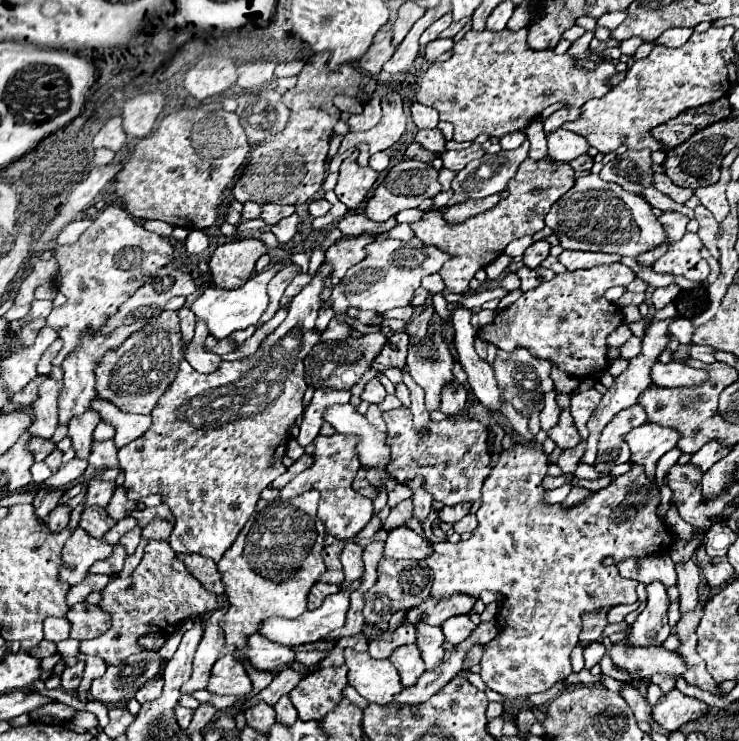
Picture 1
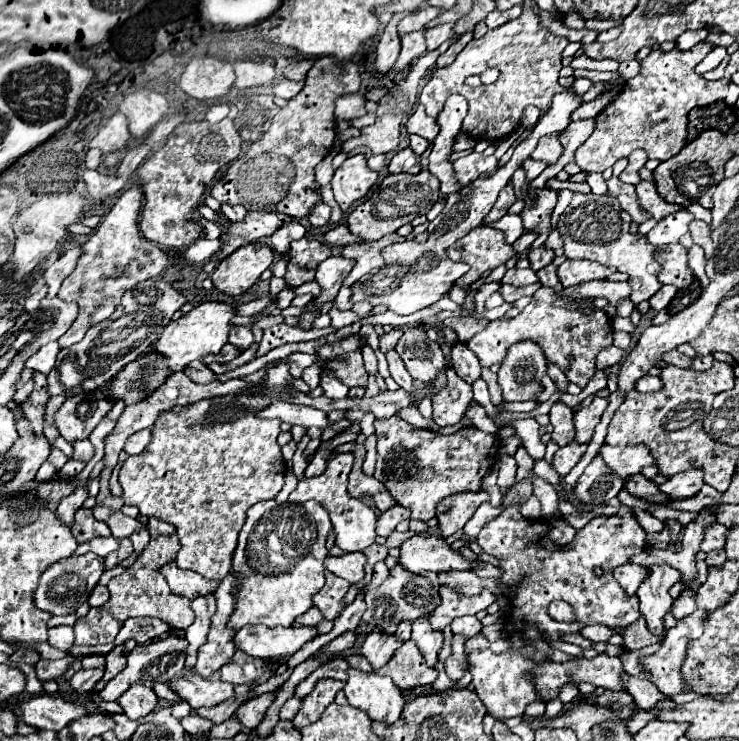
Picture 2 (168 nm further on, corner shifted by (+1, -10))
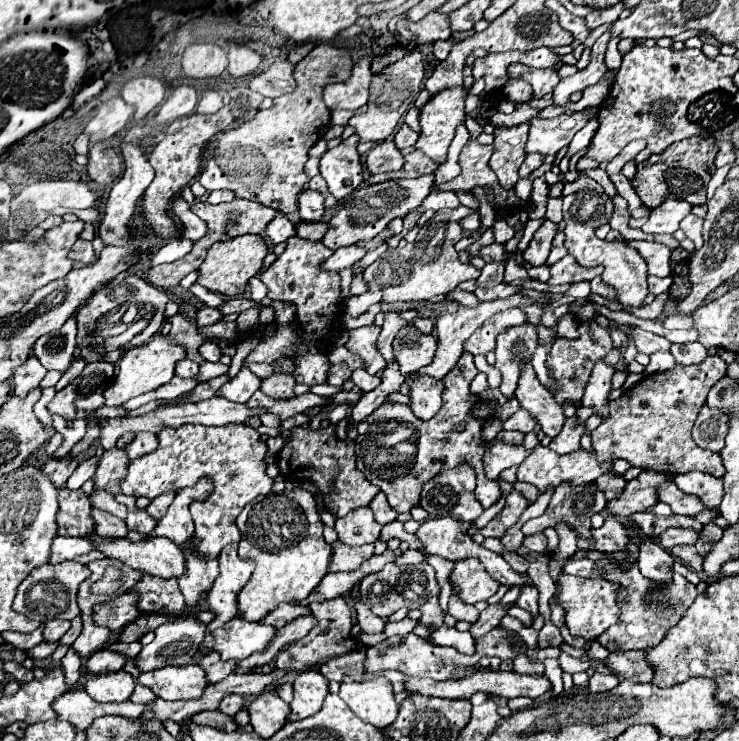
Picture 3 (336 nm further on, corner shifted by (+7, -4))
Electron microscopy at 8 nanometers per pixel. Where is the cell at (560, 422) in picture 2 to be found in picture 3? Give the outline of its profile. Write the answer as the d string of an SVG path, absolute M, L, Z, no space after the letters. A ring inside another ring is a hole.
M525 363L521 367L519 385L515 389L515 399L519 401L521 409L527 409L529 415L537 421L537 425L541 425L547 437L551 439L557 437L557 433L561 431L565 423L563 407L557 405L553 395L539 383L531 363Z

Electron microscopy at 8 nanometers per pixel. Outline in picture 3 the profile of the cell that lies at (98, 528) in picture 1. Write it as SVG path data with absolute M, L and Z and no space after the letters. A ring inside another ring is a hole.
M59 489L59 513L57 513L57 535L67 537L83 537L95 531L95 523L91 519L91 499L81 489L71 491Z

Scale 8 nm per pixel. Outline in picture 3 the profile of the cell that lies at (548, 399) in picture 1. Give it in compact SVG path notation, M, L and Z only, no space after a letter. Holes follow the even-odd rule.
M413 377L413 385L409 385L411 409L419 419L431 419L441 409L441 393L443 383L433 377Z

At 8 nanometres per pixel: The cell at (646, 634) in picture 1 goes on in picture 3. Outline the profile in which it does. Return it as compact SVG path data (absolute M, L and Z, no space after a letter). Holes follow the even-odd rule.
M643 537L645 543L641 543L639 551L639 569L645 577L657 581L657 583L667 583L673 575L673 557L667 549L659 547L657 543L649 541L649 537Z

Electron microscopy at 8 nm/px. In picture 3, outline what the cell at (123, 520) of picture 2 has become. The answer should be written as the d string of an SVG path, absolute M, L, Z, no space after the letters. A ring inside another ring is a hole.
M95 491L91 495L91 501L93 501L93 507L99 509L99 511L107 511L107 513L113 513L117 515L119 519L125 519L127 517L127 507L117 503L115 497L109 493L109 491Z

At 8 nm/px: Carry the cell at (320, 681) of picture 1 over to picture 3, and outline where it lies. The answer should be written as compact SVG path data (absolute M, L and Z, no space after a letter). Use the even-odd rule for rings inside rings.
M317 669L303 671L293 683L293 701L289 705L291 707L289 721L299 721L309 715L315 715L321 709L327 693L329 693L327 679Z

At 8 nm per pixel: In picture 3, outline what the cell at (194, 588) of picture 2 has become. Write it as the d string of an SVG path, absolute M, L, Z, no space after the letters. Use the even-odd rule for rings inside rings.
M89 533L87 537L105 557L119 559L125 565L139 569L147 575L169 579L181 577L185 571L185 557L181 549L165 537L149 537L137 543L131 543L129 539L105 541L105 537L97 537L97 533Z

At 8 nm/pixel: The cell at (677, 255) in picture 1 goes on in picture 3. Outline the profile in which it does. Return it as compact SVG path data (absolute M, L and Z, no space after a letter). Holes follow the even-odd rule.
M629 241L629 247L641 253L641 257L647 261L647 271L649 275L655 277L667 277L671 273L669 267L669 257L671 249L661 245L661 243L649 243L649 241Z

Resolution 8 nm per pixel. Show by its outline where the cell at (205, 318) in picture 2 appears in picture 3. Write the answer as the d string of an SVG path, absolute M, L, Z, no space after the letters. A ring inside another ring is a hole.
M159 335L153 337L147 345L141 345L141 347L135 347L131 351L125 351L121 361L119 361L117 377L113 379L109 389L105 389L105 405L109 405L109 407L123 405L131 397L137 397L141 393L153 391L153 389L169 383L171 377L173 377L177 359L183 359L183 357L185 357L185 349L181 345L169 345L167 337L159 337Z

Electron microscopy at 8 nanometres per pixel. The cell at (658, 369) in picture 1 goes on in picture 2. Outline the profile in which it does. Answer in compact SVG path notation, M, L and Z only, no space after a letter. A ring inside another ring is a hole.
M645 375L643 379L639 379L639 383L635 385L635 389L641 391L641 393L655 393L655 391L663 389L663 381L661 381L661 377Z

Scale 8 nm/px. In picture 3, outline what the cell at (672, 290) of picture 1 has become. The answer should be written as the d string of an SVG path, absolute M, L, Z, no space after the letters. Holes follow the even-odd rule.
M649 275L649 277L647 277L649 293L653 293L653 295L659 295L659 293L667 291L667 289L671 287L671 283L673 283L673 279L671 279L671 277L663 277L663 279L657 279L657 277L653 277L653 275Z

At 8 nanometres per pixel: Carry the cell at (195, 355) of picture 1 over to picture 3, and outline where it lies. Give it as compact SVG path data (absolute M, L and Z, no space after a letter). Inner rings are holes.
M181 359L179 363L177 363L177 367L175 367L175 375L179 375L179 377L183 377L183 379L189 379L189 377L195 377L197 375L197 371L199 371L199 365L197 363L193 363L191 359Z

